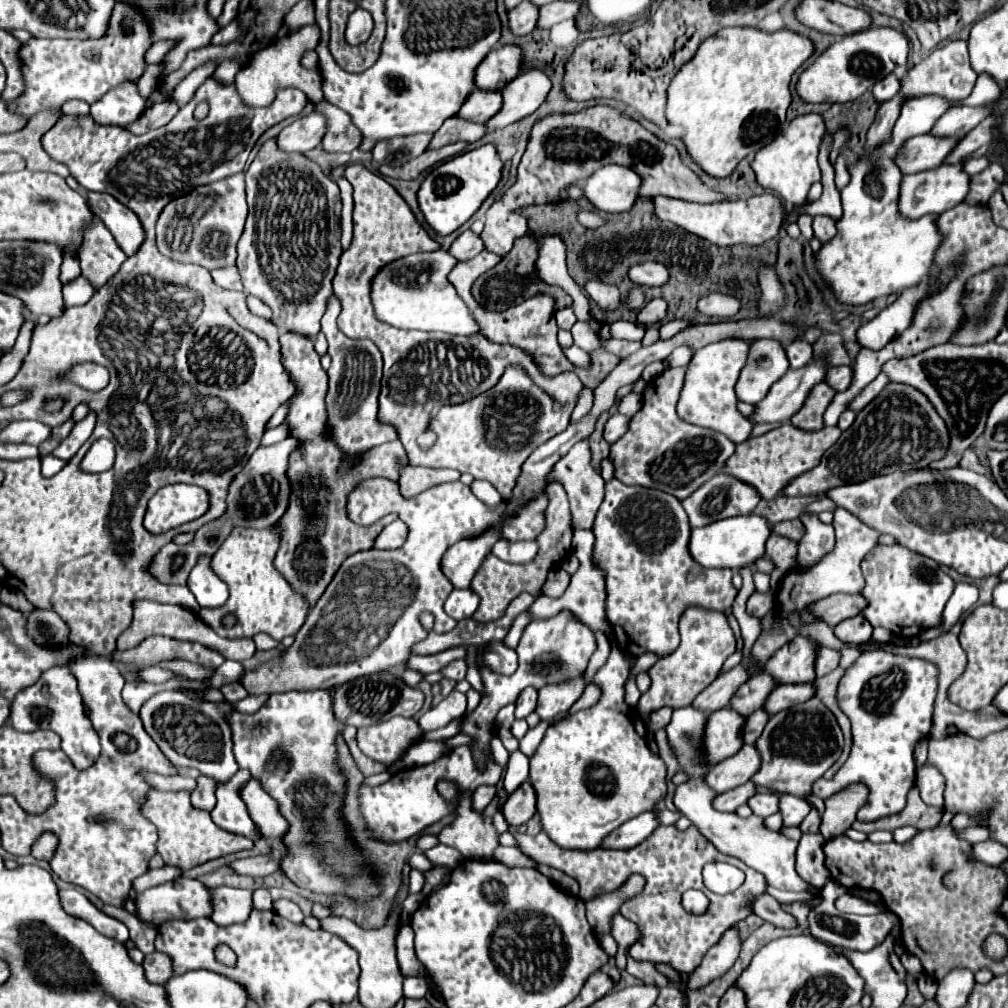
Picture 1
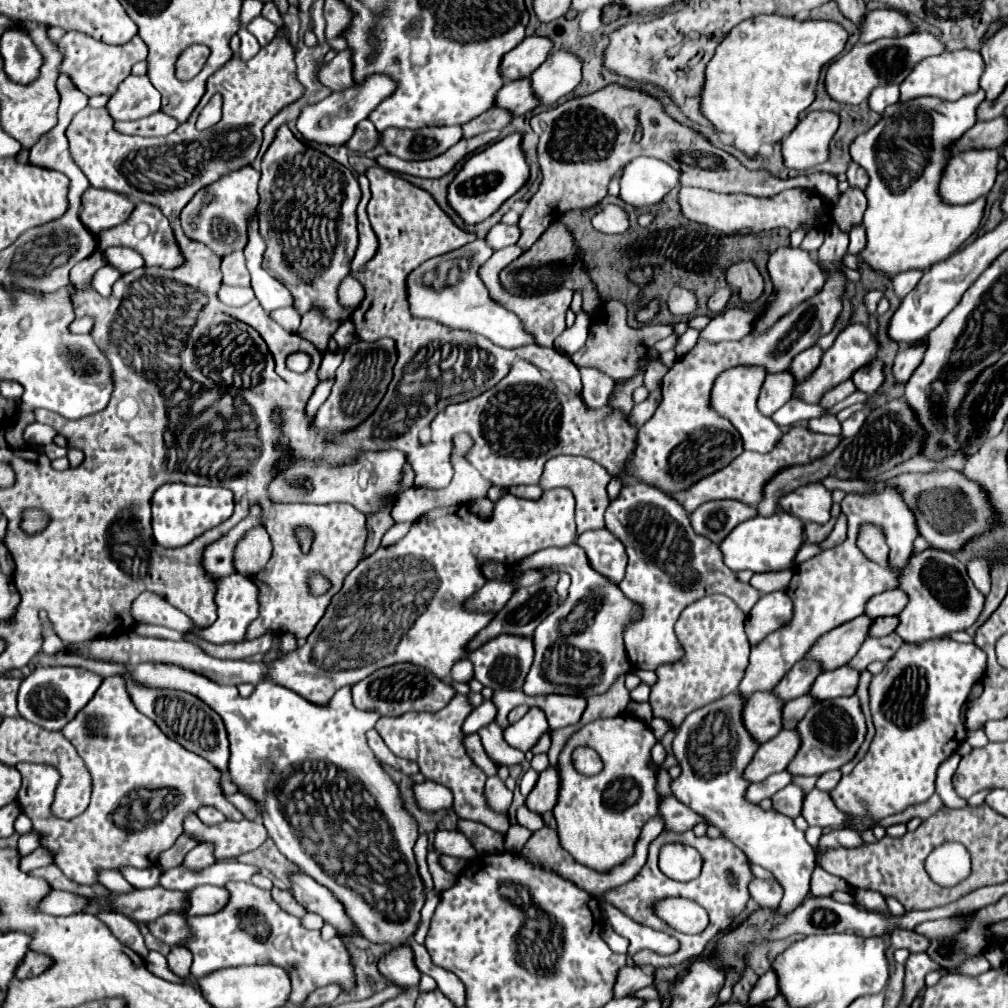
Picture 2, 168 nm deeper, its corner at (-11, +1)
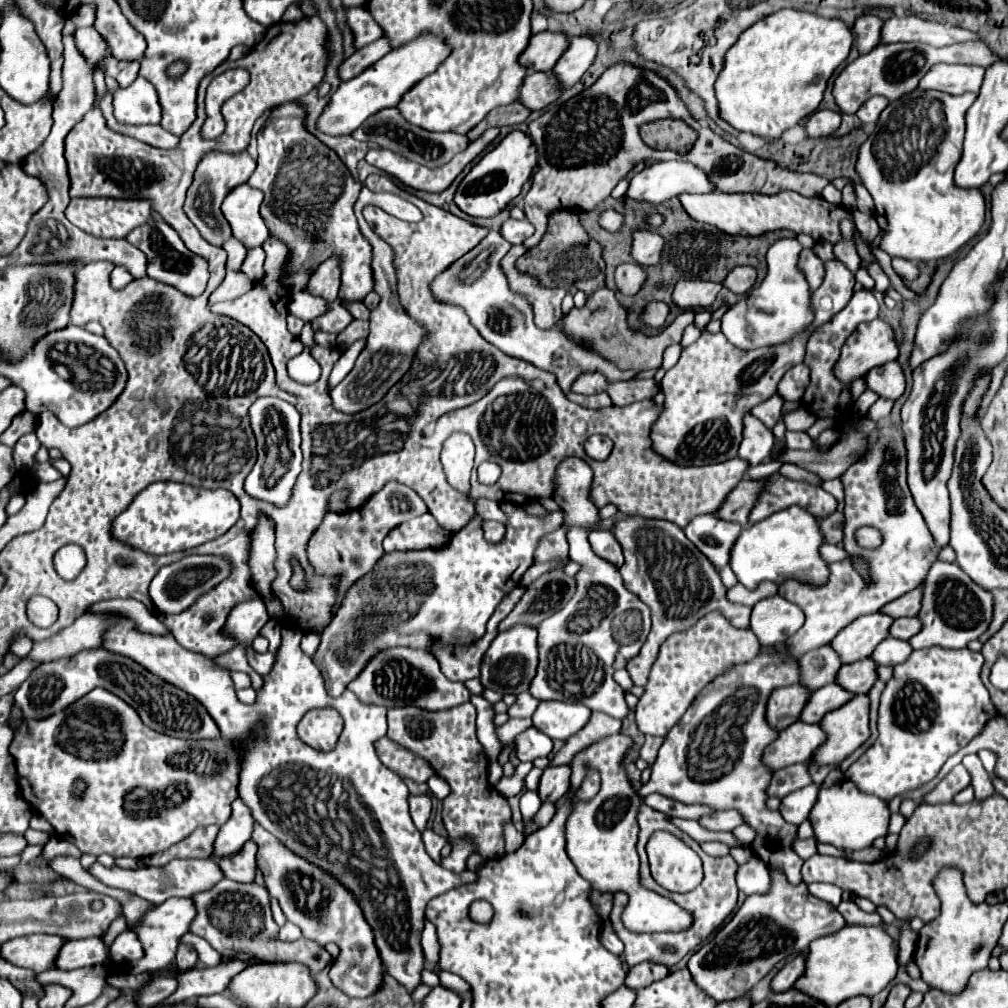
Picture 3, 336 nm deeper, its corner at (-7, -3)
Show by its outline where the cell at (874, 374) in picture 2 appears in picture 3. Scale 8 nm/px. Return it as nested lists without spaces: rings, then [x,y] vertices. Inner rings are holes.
[[[886,362],[882,366],[876,366],[864,374],[866,386],[874,390],[882,398],[896,400],[904,392],[904,374],[902,366],[898,362]]]

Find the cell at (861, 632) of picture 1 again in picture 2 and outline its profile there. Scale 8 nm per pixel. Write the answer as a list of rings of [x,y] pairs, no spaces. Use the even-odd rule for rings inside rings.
[[[888,616],[888,618],[878,618],[874,620],[872,628],[870,628],[870,636],[888,636],[896,630],[896,624],[900,624],[896,620],[896,616]]]

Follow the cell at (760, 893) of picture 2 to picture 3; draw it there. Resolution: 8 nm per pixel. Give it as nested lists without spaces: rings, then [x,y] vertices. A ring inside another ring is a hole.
[[[752,856],[750,862],[738,868],[736,882],[738,882],[738,890],[744,892],[746,896],[766,894],[770,890],[770,872],[762,860],[756,860],[756,856]]]

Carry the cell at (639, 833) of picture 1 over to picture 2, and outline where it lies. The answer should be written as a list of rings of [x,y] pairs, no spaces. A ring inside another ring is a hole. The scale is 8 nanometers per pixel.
[[[666,798],[662,804],[660,804],[660,814],[664,816],[664,822],[666,822],[666,828],[668,830],[674,830],[674,832],[686,832],[686,830],[692,830],[694,824],[706,824],[704,816],[692,812],[692,808],[680,804],[676,798]]]

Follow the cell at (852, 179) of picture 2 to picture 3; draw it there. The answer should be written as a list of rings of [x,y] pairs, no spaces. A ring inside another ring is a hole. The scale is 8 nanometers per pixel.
[[[852,184],[852,186],[854,186],[854,194],[856,194],[856,208],[858,208],[860,212],[872,214],[874,204],[872,204],[872,196],[870,196],[870,192],[868,192],[862,184]]]

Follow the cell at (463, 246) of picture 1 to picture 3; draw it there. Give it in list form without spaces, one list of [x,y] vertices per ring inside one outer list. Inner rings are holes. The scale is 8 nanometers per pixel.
[[[506,220],[500,228],[500,234],[504,240],[508,240],[510,244],[522,244],[526,238],[530,238],[534,234],[534,228],[528,220]]]

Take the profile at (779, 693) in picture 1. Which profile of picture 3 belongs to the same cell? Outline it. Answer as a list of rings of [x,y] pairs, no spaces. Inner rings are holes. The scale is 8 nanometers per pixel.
[[[866,658],[860,662],[844,664],[836,674],[836,684],[852,694],[866,694],[876,680],[876,664]]]

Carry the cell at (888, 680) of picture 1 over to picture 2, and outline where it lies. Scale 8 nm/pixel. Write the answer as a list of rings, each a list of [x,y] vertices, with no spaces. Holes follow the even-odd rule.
[[[932,638],[920,644],[902,644],[896,656],[886,662],[886,668],[874,676],[870,684],[870,708],[876,726],[876,736],[870,744],[868,754],[858,762],[850,776],[842,776],[838,786],[830,792],[836,806],[844,812],[870,816],[882,820],[890,814],[902,812],[910,804],[928,800],[936,790],[936,770],[950,758],[958,746],[966,740],[964,726],[964,704],[968,702],[970,690],[982,680],[986,672],[986,652],[976,644],[960,644],[950,638]]]

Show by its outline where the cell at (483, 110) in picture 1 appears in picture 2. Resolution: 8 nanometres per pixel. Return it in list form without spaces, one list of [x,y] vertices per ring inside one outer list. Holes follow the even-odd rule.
[[[520,78],[520,80],[512,80],[502,86],[502,90],[496,96],[496,106],[506,108],[518,116],[518,114],[526,114],[526,112],[538,108],[540,102],[536,100],[536,96],[532,92],[530,78]]]

